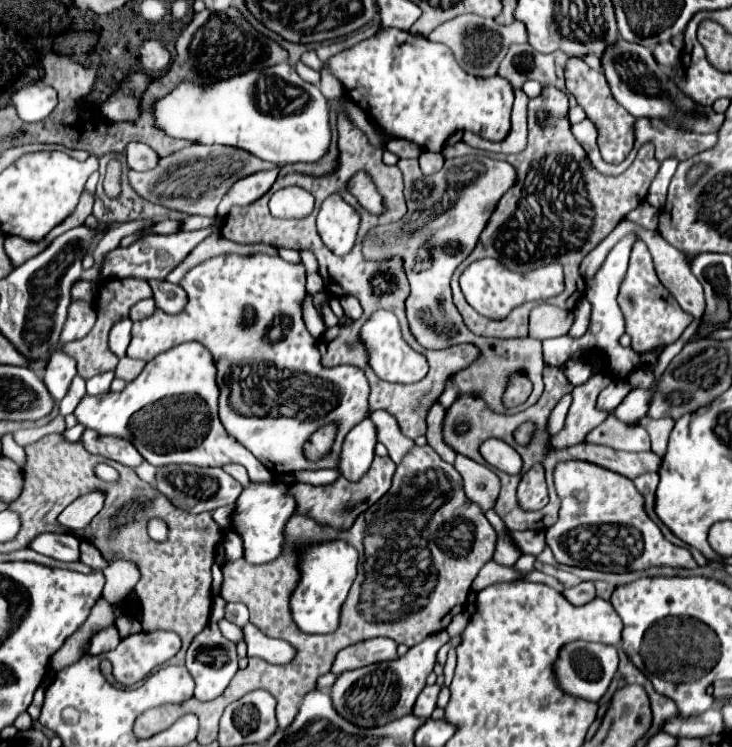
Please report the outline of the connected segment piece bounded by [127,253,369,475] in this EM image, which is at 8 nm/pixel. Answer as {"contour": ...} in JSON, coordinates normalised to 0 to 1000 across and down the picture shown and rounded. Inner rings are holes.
{"contour":[[[346,339],[346,341],[296,341],[275,355],[258,360],[258,365],[245,376],[245,382],[258,392],[253,414],[242,422],[223,419],[212,414],[209,422],[184,430],[173,478],[206,483],[223,470],[255,456],[269,456],[286,467],[296,489],[296,513],[299,513],[299,561],[310,580],[321,585],[332,598],[337,598],[373,636],[389,636],[392,631],[411,628],[455,628],[460,625],[463,609],[474,580],[501,558],[501,534],[504,513],[499,499],[482,489],[441,491],[433,456],[417,440],[411,424],[411,403],[417,398],[417,373],[419,363],[411,352],[387,349],[378,341]],[[337,411],[348,414],[348,430],[332,435],[332,416]],[[439,569],[460,569],[460,585],[455,601],[436,617],[422,617],[414,609],[414,598],[422,585],[439,574]]]}

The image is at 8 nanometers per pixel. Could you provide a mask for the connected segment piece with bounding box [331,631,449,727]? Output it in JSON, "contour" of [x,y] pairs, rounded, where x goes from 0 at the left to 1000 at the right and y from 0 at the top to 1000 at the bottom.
{"contour":[[[592,847],[581,853],[572,863],[561,866],[556,877],[545,880],[542,885],[526,885],[501,890],[493,896],[471,898],[460,906],[458,917],[452,920],[452,938],[460,954],[471,960],[474,965],[482,965],[482,971],[496,973],[515,973],[529,971],[531,965],[548,963],[564,952],[564,944],[572,933],[572,928],[581,920],[583,904],[592,898],[592,890],[597,885],[597,871],[613,858],[613,847]]]}

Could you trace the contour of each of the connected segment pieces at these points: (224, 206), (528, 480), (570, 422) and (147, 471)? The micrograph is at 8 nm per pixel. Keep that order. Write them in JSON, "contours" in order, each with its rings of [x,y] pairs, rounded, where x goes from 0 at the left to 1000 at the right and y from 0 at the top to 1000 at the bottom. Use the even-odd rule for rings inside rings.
{"contours":[[[[381,224],[367,226],[367,229],[357,229],[357,232],[346,232],[340,237],[327,240],[307,258],[305,269],[299,272],[299,288],[310,288],[313,285],[313,280],[318,277],[318,266],[321,266],[321,274],[340,274],[348,266],[354,266],[357,261],[362,261],[370,253],[373,242],[378,240],[378,232],[381,232]]],[[[732,621],[731,625],[725,625],[712,639],[712,647],[709,647],[709,655],[706,655],[706,668],[709,668],[709,676],[717,684],[742,681],[750,673],[745,632],[739,621]]],[[[820,498],[809,503],[801,513],[788,515],[783,521],[783,539],[777,545],[772,572],[751,588],[751,596],[761,601],[779,598],[799,590],[799,584],[807,574],[813,574],[821,561],[827,561],[832,553],[818,550],[813,545],[813,537],[821,522],[829,518],[837,509],[835,501]]],[[[195,617],[190,625],[184,625],[184,633],[190,636],[190,641],[201,644],[204,649],[209,649],[209,647],[212,647],[212,625],[209,625],[209,622],[204,622],[201,617]]]]}

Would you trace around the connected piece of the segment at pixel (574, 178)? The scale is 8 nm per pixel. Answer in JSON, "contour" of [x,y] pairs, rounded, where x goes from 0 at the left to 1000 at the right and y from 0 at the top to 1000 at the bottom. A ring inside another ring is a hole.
{"contour":[[[745,114],[739,127],[723,135],[723,186],[720,197],[712,205],[690,207],[704,226],[706,242],[701,250],[684,264],[673,290],[668,290],[646,341],[641,341],[623,360],[616,372],[619,403],[623,408],[638,440],[657,448],[657,451],[679,451],[679,454],[698,454],[698,451],[720,451],[723,419],[731,406],[717,406],[701,414],[690,427],[673,430],[663,427],[660,422],[649,419],[649,414],[635,403],[627,382],[627,371],[637,357],[657,344],[682,344],[695,360],[720,363],[734,360],[747,352],[766,352],[772,365],[772,390],[755,400],[753,408],[766,414],[786,414],[791,398],[799,392],[799,373],[791,365],[791,355],[796,344],[813,333],[859,285],[876,272],[881,264],[887,245],[898,234],[898,213],[892,207],[892,191],[876,194],[870,202],[867,216],[843,237],[821,234],[810,226],[807,216],[799,210],[799,202],[788,191],[780,178],[777,165],[777,133],[769,122],[755,114]],[[734,245],[745,245],[745,250],[734,250]]]}

